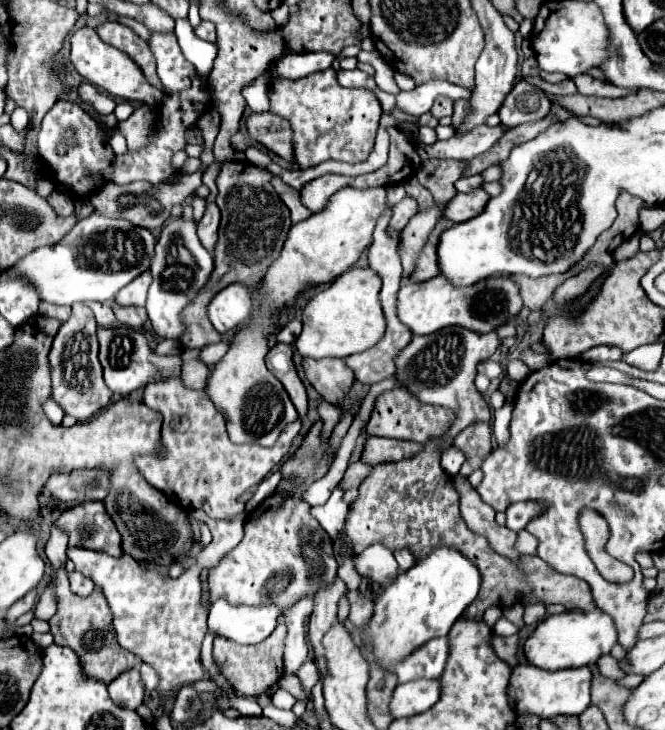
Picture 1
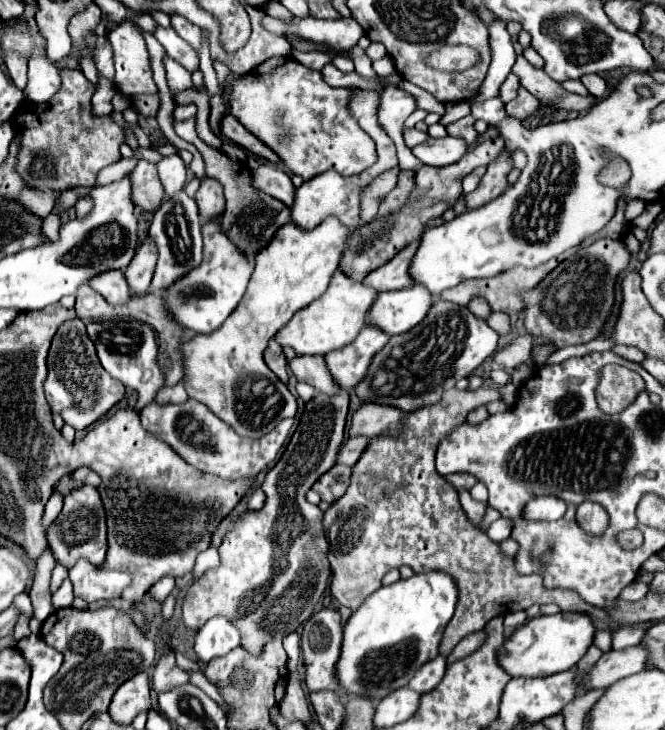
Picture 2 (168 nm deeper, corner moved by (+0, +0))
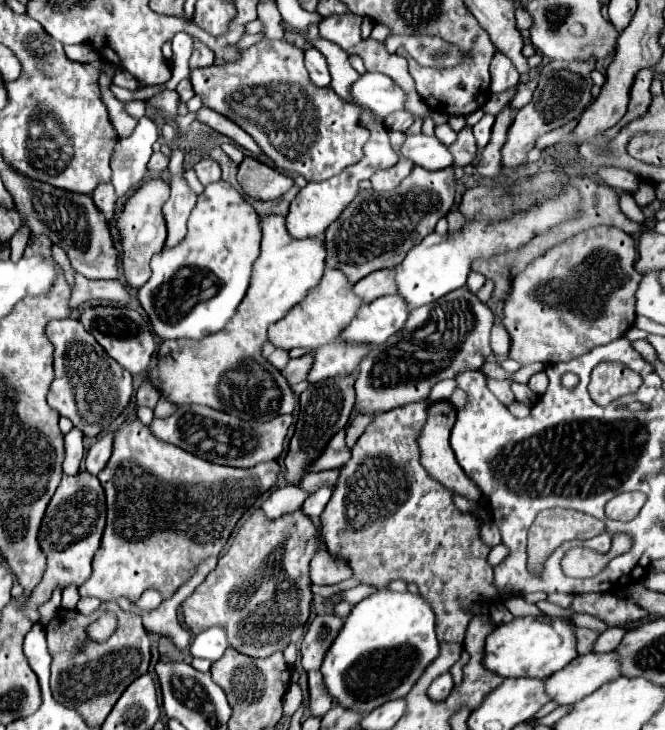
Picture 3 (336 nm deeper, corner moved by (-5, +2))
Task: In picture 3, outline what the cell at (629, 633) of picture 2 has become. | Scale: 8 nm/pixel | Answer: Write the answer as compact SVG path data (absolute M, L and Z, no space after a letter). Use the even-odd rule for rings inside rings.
M608 628L598 636L598 640L592 646L592 652L614 652L624 634L626 634L624 628Z

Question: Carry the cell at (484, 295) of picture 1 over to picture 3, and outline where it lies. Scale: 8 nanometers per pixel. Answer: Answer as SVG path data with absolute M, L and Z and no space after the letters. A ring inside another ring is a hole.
M398 294L382 296L370 304L362 304L354 320L340 332L340 340L350 344L378 346L398 332L408 318L408 306Z

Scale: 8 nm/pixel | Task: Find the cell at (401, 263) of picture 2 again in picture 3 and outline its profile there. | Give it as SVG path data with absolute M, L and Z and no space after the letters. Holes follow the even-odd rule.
M376 270L352 286L352 292L362 302L372 302L380 296L394 294L394 270Z

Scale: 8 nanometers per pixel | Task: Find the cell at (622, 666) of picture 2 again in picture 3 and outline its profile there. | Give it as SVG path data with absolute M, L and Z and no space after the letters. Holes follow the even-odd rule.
M584 654L574 658L566 668L550 674L544 680L544 690L558 706L574 704L576 700L592 694L604 682L620 676L618 654Z

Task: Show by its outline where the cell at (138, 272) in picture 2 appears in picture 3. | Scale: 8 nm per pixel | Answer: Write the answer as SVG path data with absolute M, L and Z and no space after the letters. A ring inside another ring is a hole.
M150 178L144 180L142 186L138 186L126 200L122 212L116 218L116 228L120 232L122 242L122 270L124 278L132 288L140 288L150 278L150 258L156 250L164 248L166 242L166 220L162 214L162 206L166 204L170 196L170 184L162 178Z

